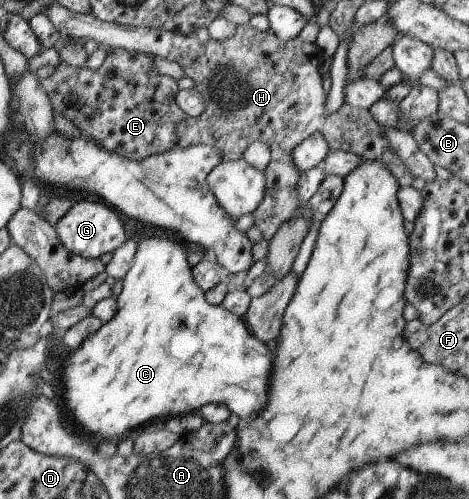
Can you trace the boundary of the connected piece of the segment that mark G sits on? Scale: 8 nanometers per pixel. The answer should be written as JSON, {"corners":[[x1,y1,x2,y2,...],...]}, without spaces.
{"corners":[[76,198,76,204,71,206,55,224,55,231,69,253,83,256,87,259,98,259,98,256,116,250,124,241,124,228,120,218,112,208,102,202]]}

